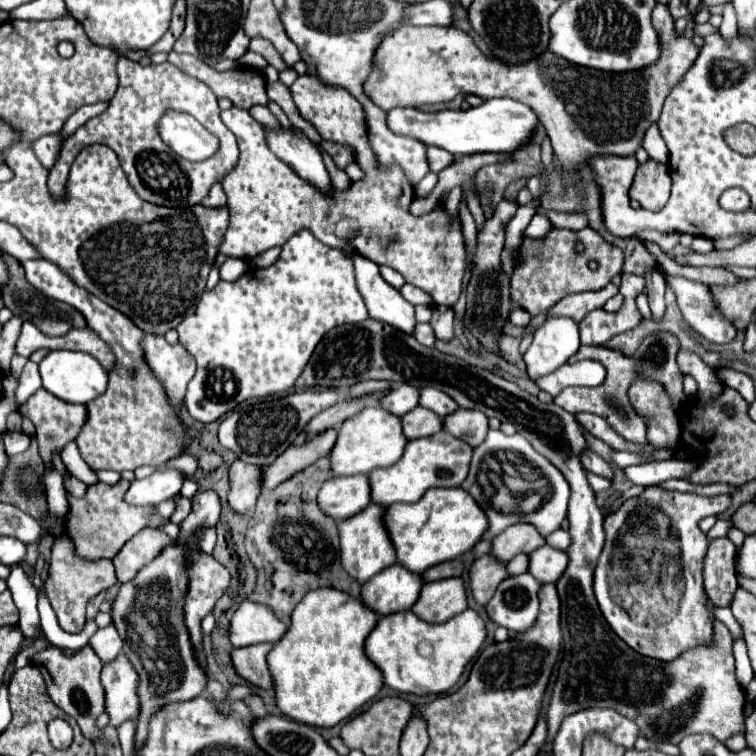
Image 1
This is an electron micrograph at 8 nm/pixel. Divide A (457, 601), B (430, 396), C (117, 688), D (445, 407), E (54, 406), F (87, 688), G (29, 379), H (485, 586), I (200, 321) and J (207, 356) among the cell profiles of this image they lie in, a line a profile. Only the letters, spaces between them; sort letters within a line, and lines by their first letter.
A
B D
C
E
F
G
H
I J

